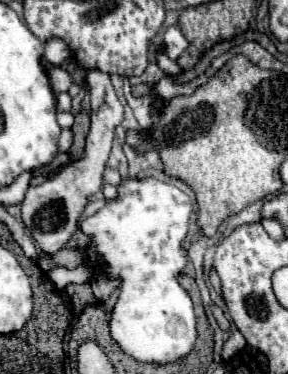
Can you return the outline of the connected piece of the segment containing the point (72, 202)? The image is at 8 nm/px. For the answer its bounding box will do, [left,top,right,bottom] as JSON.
[21,69,123,255]

